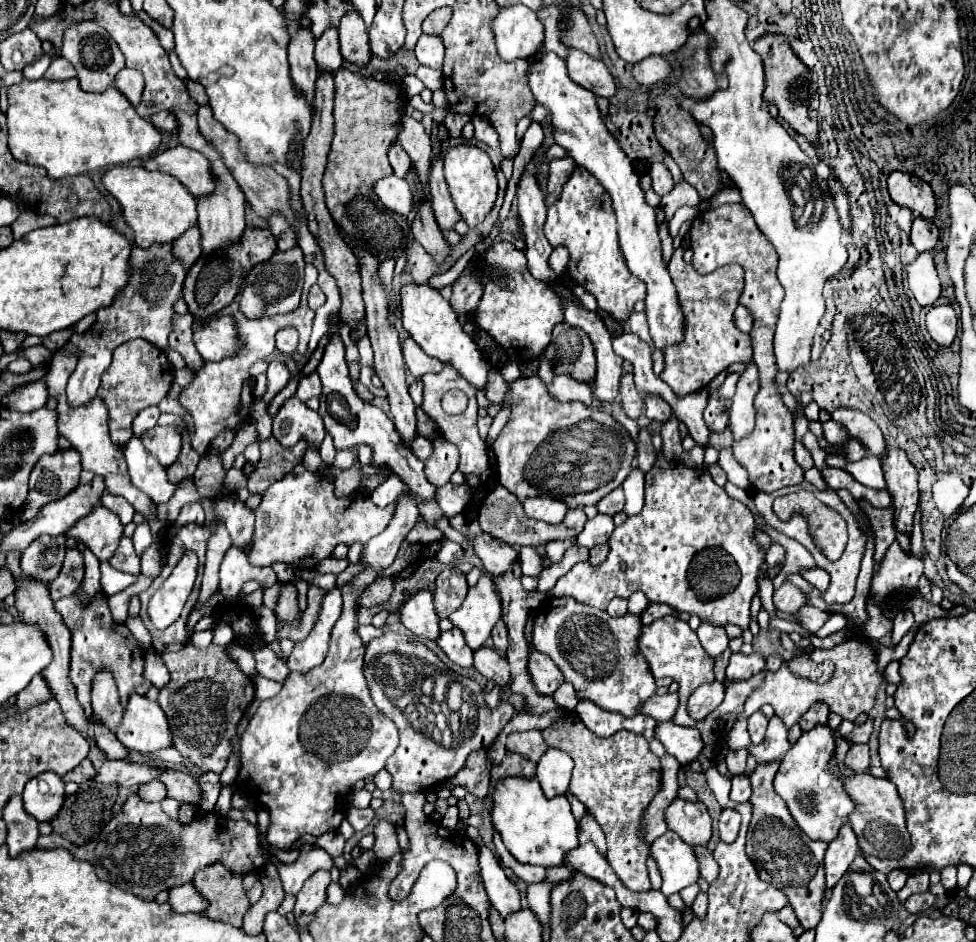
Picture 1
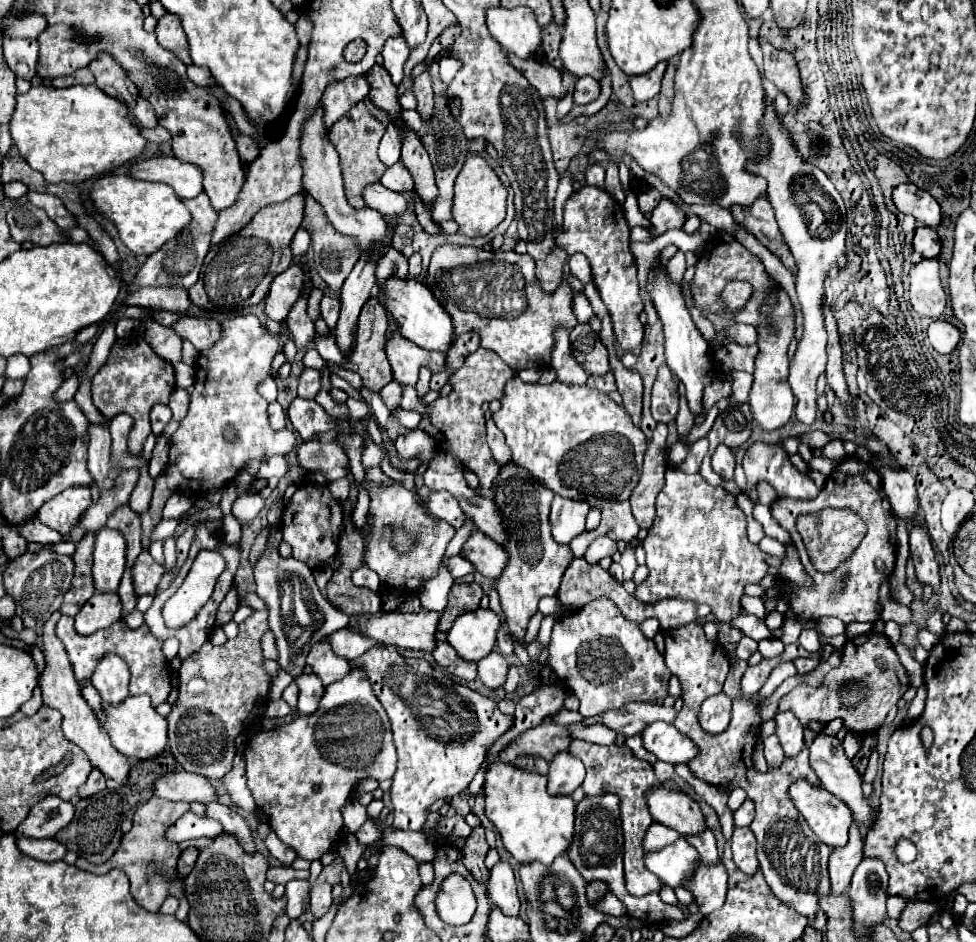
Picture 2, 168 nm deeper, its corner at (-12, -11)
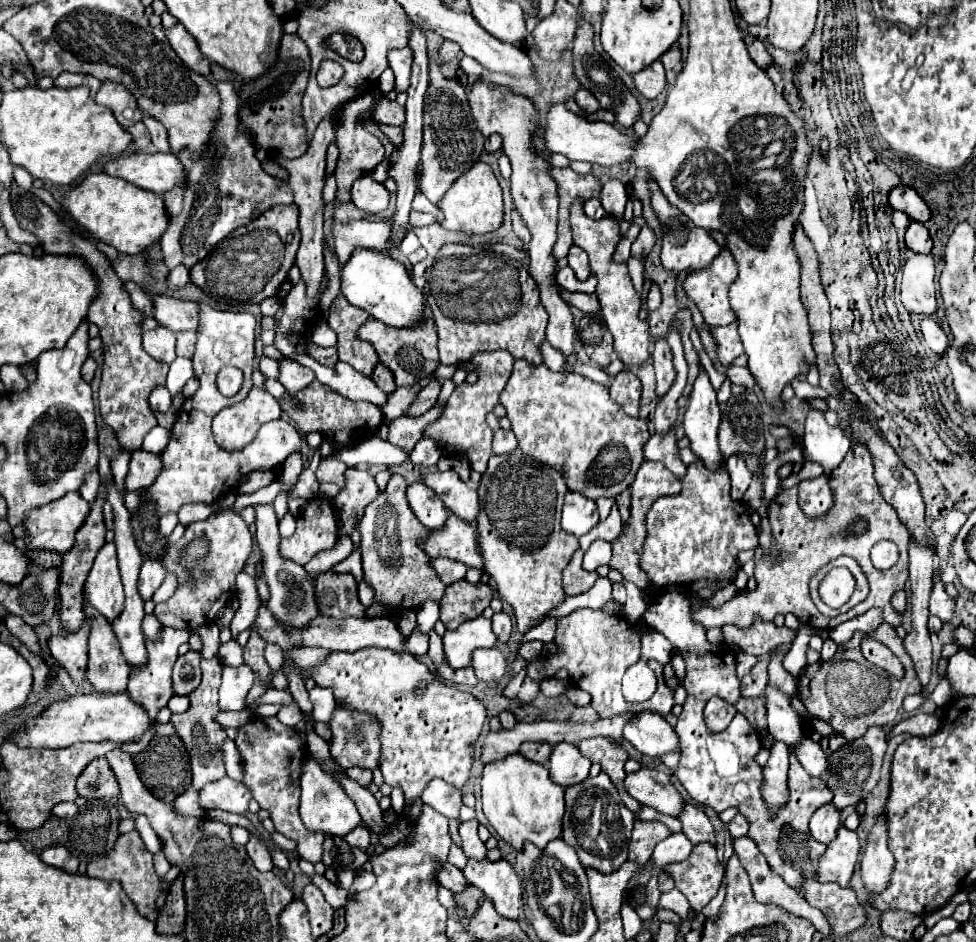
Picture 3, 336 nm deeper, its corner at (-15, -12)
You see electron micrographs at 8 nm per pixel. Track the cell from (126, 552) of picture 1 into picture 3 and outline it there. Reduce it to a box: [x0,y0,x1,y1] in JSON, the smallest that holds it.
[139,560,165,600]

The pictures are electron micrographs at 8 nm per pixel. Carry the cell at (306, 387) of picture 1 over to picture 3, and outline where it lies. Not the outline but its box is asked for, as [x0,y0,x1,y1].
[279,358,313,392]

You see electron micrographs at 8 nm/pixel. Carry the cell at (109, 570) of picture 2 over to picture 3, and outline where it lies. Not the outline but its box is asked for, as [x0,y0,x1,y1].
[85,542,123,624]

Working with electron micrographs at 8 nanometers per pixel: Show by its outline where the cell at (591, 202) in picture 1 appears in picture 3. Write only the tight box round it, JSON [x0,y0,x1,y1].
[571,202,649,366]

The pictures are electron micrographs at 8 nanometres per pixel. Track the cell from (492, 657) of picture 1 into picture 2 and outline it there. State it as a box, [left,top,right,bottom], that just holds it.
[478,651,508,689]

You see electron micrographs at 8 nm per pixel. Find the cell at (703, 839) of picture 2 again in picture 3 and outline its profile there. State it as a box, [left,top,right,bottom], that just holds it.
[677,802,715,844]

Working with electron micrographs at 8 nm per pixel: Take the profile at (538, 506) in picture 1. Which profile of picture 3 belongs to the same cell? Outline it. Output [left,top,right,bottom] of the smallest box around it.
[561,492,599,536]

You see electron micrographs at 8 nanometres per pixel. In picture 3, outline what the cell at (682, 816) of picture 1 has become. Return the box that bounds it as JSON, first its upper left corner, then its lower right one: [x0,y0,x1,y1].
[625,768,683,816]

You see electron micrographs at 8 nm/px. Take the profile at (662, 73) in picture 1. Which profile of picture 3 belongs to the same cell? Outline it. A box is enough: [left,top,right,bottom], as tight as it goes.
[633,60,667,100]

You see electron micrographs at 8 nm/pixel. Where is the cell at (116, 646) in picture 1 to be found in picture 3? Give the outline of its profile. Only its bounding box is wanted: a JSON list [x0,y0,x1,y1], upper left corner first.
[129,628,191,720]

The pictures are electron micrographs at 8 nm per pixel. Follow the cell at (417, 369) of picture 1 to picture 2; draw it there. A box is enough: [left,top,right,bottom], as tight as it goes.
[386,333,444,385]

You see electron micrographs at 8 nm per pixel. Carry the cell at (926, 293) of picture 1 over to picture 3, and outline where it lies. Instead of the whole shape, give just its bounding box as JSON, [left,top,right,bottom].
[901,254,937,316]

